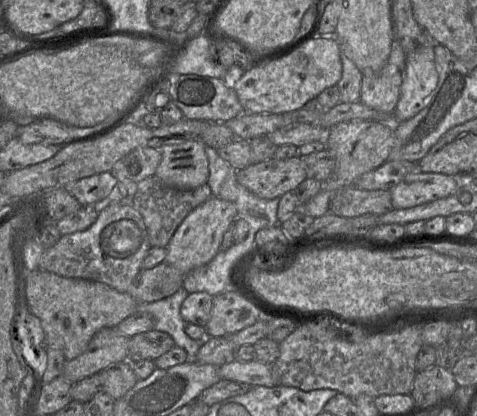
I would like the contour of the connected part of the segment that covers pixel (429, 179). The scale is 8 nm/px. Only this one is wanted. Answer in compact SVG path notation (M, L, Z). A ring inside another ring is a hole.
M442 173L407 174L389 190L393 209L412 208L448 197L455 193L460 184L460 178Z

